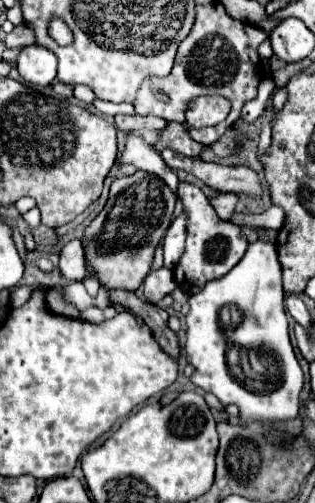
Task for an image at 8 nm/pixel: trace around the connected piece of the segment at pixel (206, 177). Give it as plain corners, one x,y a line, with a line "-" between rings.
169,148
161,150
161,158
169,168
191,172
217,192
235,192
251,198
261,198
261,180
249,166
221,166
201,158
183,156

